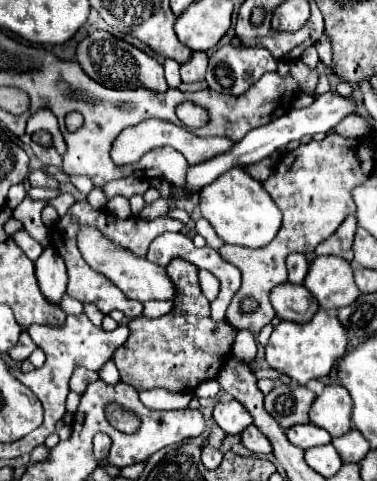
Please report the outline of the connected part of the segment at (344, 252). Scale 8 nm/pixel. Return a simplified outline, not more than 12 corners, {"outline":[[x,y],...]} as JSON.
{"outline":[[356,216],[324,240],[316,254],[352,260]]}

